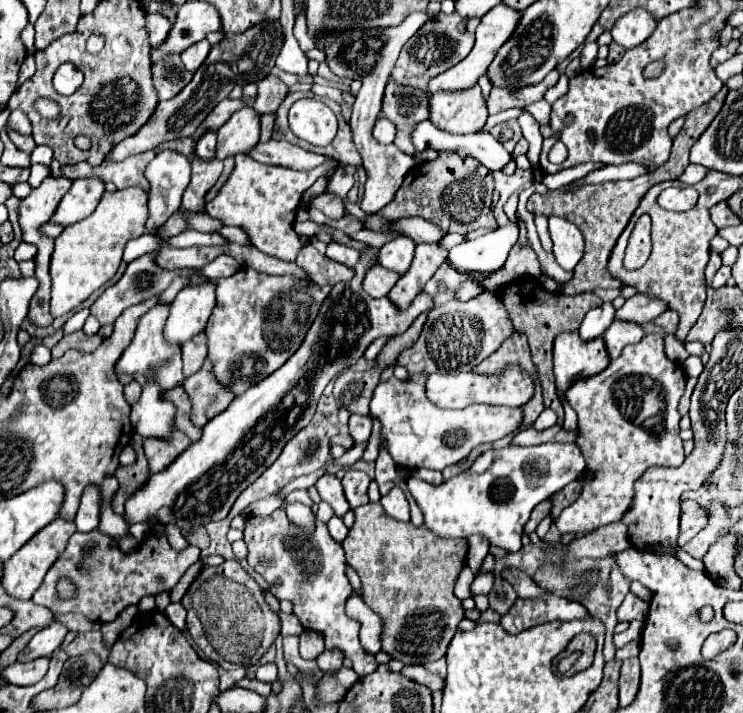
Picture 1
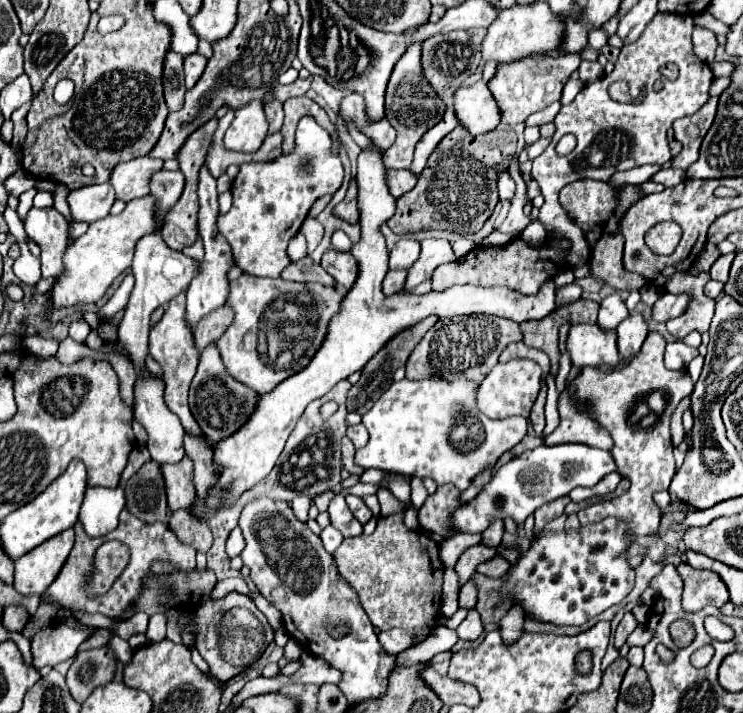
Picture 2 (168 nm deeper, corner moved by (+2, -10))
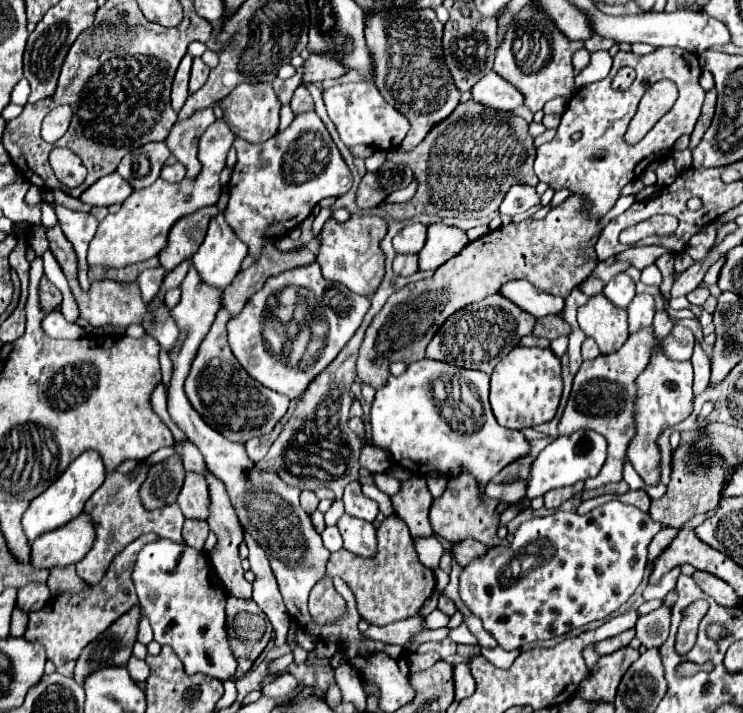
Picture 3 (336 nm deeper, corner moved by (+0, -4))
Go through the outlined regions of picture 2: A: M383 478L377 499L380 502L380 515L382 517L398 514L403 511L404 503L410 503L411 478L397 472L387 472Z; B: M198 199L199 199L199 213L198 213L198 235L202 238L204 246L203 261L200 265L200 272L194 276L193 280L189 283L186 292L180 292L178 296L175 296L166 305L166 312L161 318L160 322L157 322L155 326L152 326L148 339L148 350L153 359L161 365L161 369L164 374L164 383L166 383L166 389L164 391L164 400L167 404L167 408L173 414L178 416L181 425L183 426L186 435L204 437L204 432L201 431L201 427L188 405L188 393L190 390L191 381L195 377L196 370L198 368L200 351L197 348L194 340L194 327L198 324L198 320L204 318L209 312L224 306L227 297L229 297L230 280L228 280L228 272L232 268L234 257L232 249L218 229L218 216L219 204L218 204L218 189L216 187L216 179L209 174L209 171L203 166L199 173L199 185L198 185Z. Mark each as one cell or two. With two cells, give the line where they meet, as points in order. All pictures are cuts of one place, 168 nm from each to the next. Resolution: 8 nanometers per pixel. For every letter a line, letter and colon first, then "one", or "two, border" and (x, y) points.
A: two, border (380, 487), (382, 486), (390, 491), (403, 503)
B: two, border (186, 292), (185, 318), (193, 327)

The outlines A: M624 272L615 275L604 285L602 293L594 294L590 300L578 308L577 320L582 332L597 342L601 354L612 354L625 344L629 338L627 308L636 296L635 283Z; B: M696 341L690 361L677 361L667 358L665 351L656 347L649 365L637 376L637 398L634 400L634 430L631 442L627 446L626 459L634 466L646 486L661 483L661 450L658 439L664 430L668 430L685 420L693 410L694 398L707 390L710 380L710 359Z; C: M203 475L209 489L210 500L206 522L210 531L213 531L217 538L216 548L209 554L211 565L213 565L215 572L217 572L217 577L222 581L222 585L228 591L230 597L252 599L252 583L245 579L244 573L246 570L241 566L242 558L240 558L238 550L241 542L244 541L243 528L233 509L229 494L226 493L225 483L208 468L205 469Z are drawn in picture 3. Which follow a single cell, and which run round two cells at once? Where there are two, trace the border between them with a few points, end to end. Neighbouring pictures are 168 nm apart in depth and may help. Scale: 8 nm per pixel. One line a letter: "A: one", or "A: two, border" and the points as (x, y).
A: two, border (602, 292), (615, 305), (626, 309)
B: two, border (690, 360), (693, 369), (691, 391), (694, 397)
C: one

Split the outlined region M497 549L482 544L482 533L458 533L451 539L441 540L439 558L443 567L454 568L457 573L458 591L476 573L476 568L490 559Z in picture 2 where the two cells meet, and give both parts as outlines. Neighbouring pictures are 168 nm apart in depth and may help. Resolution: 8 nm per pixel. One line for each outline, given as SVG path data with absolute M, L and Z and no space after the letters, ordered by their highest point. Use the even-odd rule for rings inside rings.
M458 533L451 539L441 540L439 546L439 558L442 560L443 567L454 568L461 554L474 544L482 543L482 533Z
M482 543L469 546L459 560L455 563L454 570L457 573L458 591L471 578L471 575L476 573L476 568L482 564L486 559L490 559L497 549L493 546L487 546Z

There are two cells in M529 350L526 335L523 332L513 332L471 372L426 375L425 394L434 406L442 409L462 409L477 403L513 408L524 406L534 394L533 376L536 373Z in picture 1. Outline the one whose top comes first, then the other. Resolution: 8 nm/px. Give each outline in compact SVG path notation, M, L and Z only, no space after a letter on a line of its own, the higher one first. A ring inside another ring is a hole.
M513 332L501 346L498 346L497 350L472 368L472 372L482 374L482 376L500 376L506 367L518 366L527 374L535 376L536 367L533 365L529 350L526 335L523 332Z
M513 366L506 367L500 376L482 376L472 371L454 375L431 373L426 375L424 387L428 400L437 408L462 409L477 403L516 408L524 406L530 400L534 394L534 381L535 378L525 370Z

